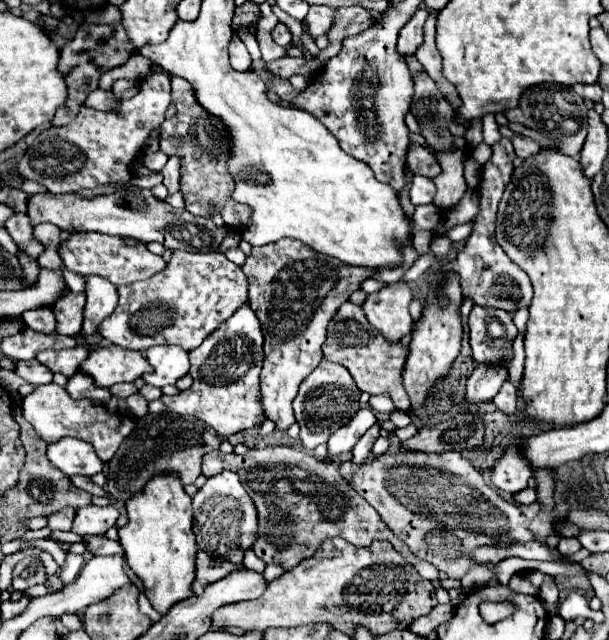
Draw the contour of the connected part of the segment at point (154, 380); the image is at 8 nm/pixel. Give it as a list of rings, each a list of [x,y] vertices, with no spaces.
[[[151,347],[145,353],[149,365],[153,367],[151,373],[143,375],[143,381],[153,387],[163,387],[163,385],[173,385],[179,377],[187,375],[189,371],[189,359],[187,351],[179,347]]]

